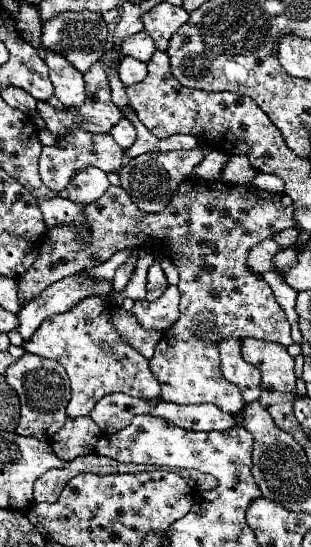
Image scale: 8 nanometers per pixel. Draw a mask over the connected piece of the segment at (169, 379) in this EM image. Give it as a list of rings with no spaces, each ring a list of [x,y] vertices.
[[[193,177],[183,181],[179,193],[175,193],[171,205],[163,213],[139,213],[139,209],[131,205],[127,191],[113,185],[99,201],[87,205],[85,213],[93,243],[87,249],[79,249],[79,245],[75,245],[75,229],[69,225],[51,229],[41,243],[39,259],[19,277],[21,303],[31,301],[31,297],[37,297],[49,285],[73,275],[71,270],[103,263],[125,247],[147,247],[155,255],[171,259],[179,269],[181,281],[177,287],[181,291],[181,317],[175,321],[173,333],[165,333],[161,339],[157,329],[145,329],[133,313],[113,311],[113,321],[123,341],[135,345],[139,353],[150,359],[150,369],[161,383],[161,399],[181,405],[213,403],[227,413],[243,409],[245,401],[239,389],[219,371],[215,341],[223,337],[255,337],[285,347],[293,343],[291,325],[275,301],[271,287],[247,267],[251,247],[287,227],[295,227],[291,197],[267,193],[253,185],[247,187]]]

